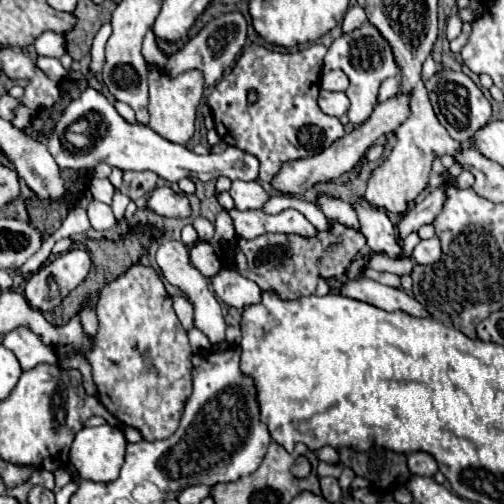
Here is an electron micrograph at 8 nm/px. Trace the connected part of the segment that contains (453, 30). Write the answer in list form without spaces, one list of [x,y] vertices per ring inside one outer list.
[[[456,14],[448,18],[446,26],[446,37],[449,41],[454,40],[460,35],[462,24],[462,21]]]

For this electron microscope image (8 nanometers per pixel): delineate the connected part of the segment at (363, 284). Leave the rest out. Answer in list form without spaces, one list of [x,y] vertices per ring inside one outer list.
[[[355,278],[351,282],[341,284],[339,290],[343,296],[373,304],[373,306],[383,308],[387,312],[401,310],[401,312],[415,316],[415,318],[429,318],[431,316],[413,296],[407,296],[403,290],[389,288],[389,286],[369,280],[369,278]]]

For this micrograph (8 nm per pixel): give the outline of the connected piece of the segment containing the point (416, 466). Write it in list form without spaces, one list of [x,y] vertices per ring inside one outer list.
[[[413,452],[407,456],[409,472],[419,476],[433,476],[437,472],[437,460],[427,452]]]

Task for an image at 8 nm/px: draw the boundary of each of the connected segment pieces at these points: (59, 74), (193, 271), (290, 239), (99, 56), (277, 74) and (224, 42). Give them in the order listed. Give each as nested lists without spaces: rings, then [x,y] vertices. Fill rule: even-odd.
[[[37,56],[35,64],[37,64],[37,68],[39,68],[39,70],[43,70],[51,80],[63,80],[63,78],[65,78],[65,74],[67,74],[67,70],[59,64],[59,60],[57,60],[57,58]]]
[[[167,240],[159,246],[157,250],[157,266],[161,268],[161,274],[163,278],[167,278],[173,286],[177,286],[179,290],[185,290],[185,296],[191,300],[193,308],[195,308],[195,328],[201,330],[211,344],[219,344],[225,340],[225,330],[227,330],[227,324],[225,324],[225,318],[223,318],[223,312],[221,312],[221,306],[217,302],[217,298],[213,296],[213,292],[209,290],[207,286],[207,278],[191,264],[189,260],[189,246],[185,246],[183,242],[177,242],[177,240]]]
[[[329,220],[329,224],[333,226],[333,232],[331,232],[331,228],[317,230],[317,234],[313,238],[303,238],[299,234],[271,234],[271,232],[261,234],[253,240],[237,238],[239,242],[235,240],[235,248],[231,252],[231,258],[225,260],[225,266],[233,268],[235,272],[243,274],[245,278],[257,282],[263,290],[275,292],[283,300],[293,300],[293,298],[299,298],[305,294],[313,294],[317,274],[321,278],[343,276],[343,272],[349,266],[349,262],[353,260],[353,256],[367,246],[361,230],[343,226],[337,220]],[[335,236],[343,236],[343,244],[339,244],[339,248],[335,248],[335,252],[331,252],[331,256],[327,256],[327,248],[331,248],[331,240],[335,240]]]
[[[105,24],[97,32],[97,36],[93,40],[93,48],[91,48],[91,70],[89,70],[89,76],[95,76],[95,72],[103,70],[103,64],[105,64],[105,46],[107,46],[107,40],[109,40],[111,34],[113,34],[111,24]]]
[[[251,44],[243,50],[231,74],[209,94],[207,104],[217,134],[223,142],[259,158],[259,180],[271,182],[285,162],[315,156],[345,134],[339,118],[327,116],[317,104],[325,54],[323,44],[311,44],[295,52],[277,52]],[[249,92],[257,94],[255,102],[247,100]]]
[[[227,12],[219,18],[213,18],[193,38],[189,38],[189,42],[181,50],[173,52],[167,58],[167,72],[171,72],[171,76],[177,76],[179,72],[199,68],[205,76],[205,86],[213,86],[223,76],[223,72],[235,64],[245,44],[245,38],[247,38],[247,20],[241,12]]]

